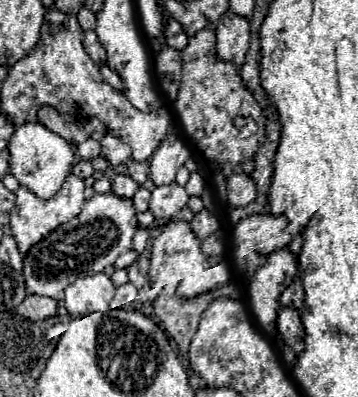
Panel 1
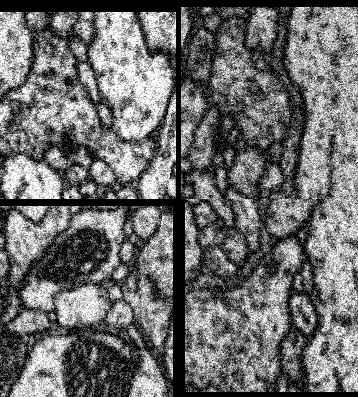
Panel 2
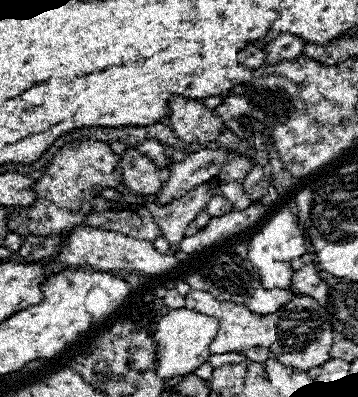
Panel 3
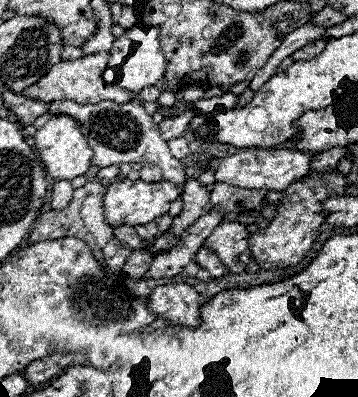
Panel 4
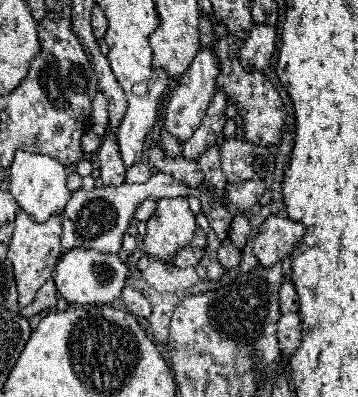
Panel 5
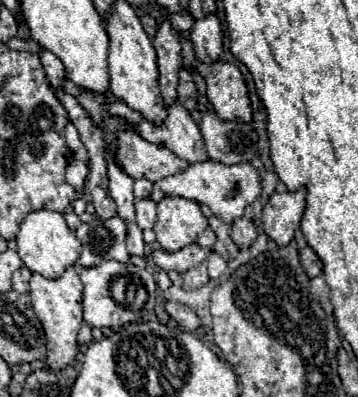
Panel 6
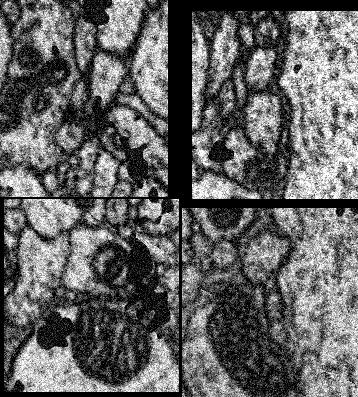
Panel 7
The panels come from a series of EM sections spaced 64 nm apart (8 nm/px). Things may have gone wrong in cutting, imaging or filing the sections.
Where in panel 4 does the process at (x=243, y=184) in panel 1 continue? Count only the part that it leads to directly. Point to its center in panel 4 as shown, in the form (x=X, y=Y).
(x=204, y=258)

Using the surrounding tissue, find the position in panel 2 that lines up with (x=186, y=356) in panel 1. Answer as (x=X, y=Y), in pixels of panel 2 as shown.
(x=163, y=360)

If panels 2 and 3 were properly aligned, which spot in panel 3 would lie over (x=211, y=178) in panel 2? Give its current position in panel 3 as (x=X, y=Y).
(x=168, y=209)

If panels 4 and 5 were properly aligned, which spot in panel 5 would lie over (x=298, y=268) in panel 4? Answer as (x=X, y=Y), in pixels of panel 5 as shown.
(x=292, y=109)

